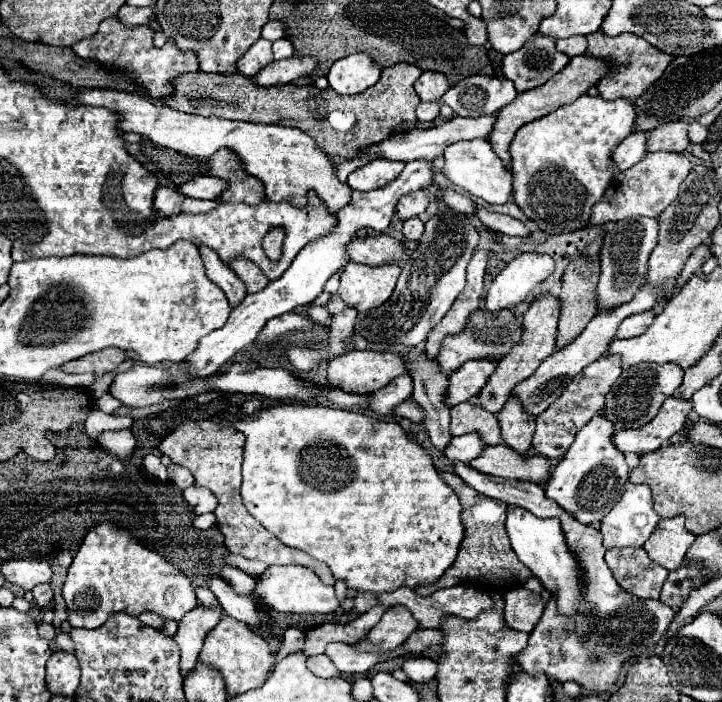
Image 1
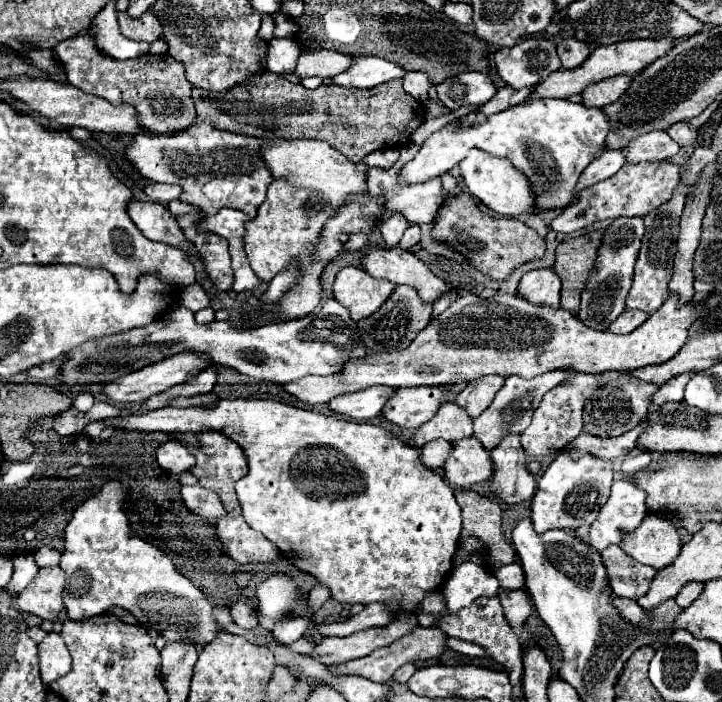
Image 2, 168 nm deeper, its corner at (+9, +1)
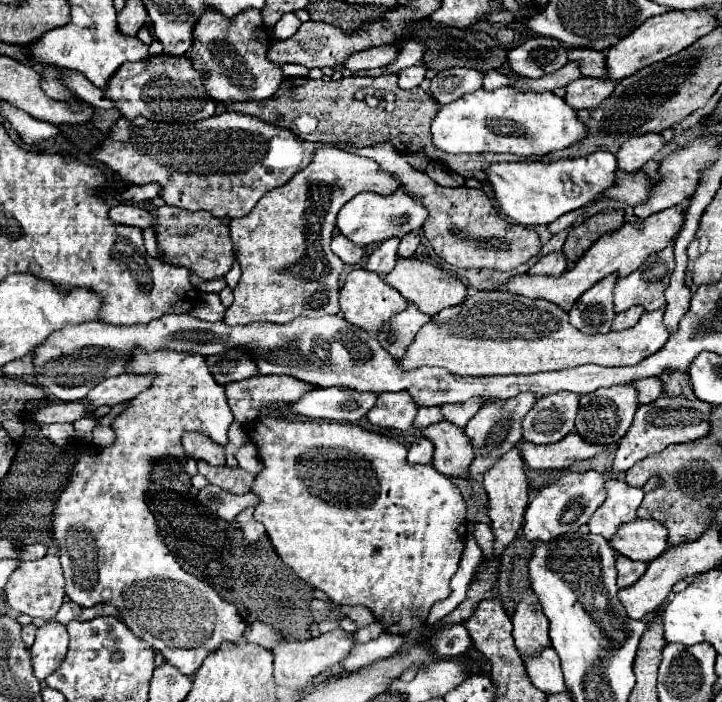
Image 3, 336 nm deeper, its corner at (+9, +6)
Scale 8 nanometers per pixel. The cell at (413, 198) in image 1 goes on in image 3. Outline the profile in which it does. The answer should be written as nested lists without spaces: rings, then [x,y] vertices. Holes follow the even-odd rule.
[[[388,238],[384,240],[368,258],[368,262],[364,264],[366,270],[376,272],[376,274],[386,274],[394,268],[396,264],[396,250],[398,250],[398,242],[400,238]]]

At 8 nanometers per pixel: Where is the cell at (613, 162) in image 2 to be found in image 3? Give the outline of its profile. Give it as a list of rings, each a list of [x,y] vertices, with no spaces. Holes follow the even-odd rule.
[[[594,152],[584,158],[566,158],[558,162],[496,162],[486,170],[486,184],[494,194],[494,202],[502,214],[516,224],[534,226],[550,224],[558,216],[588,206],[614,180],[616,156],[610,152]]]

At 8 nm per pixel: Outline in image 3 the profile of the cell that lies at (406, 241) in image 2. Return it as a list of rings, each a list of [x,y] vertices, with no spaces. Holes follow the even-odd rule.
[[[406,234],[402,240],[400,240],[400,246],[398,246],[398,256],[414,256],[414,252],[416,252],[416,248],[418,248],[418,244],[420,244],[420,238],[418,238],[418,234]]]

